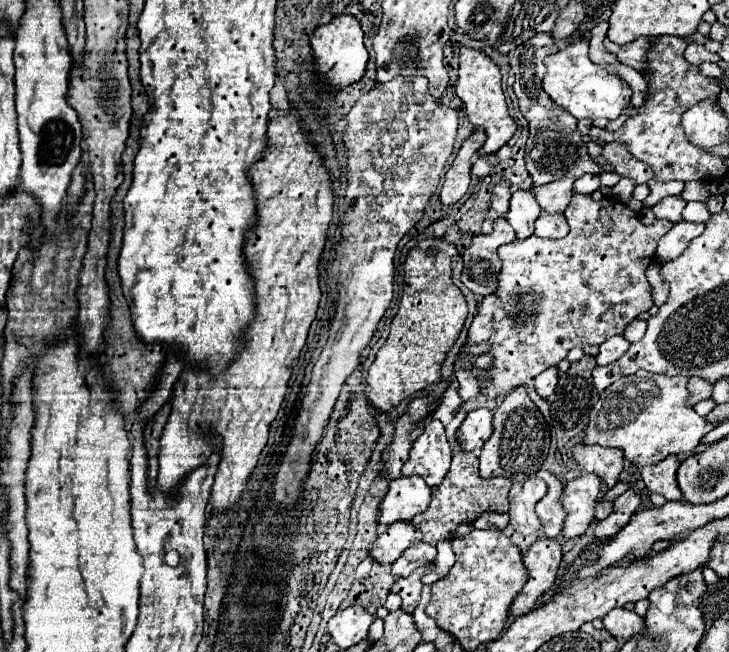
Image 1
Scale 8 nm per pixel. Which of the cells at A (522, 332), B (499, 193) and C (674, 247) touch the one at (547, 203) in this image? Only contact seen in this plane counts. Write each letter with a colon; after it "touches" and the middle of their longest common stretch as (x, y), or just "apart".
A: touches (569, 203)
B: apart
C: apart

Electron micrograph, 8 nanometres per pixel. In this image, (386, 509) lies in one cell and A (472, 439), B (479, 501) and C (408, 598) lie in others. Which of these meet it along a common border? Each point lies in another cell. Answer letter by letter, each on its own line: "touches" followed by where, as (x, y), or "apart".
A: apart
B: touches (427, 507)
C: apart

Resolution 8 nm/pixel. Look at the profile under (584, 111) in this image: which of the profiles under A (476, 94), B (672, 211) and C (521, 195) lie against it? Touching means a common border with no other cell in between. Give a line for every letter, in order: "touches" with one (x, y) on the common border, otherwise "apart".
A: apart
B: apart
C: apart

